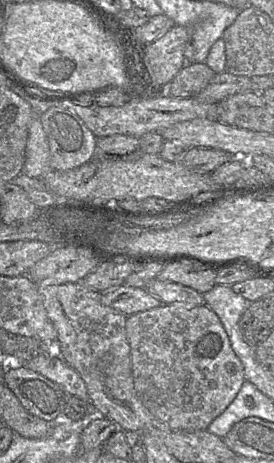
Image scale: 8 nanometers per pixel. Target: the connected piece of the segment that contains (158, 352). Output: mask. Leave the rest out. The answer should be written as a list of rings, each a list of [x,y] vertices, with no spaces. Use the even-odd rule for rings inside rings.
[[[162,304],[128,316],[126,336],[131,349],[132,377],[136,393],[157,419],[173,431],[203,431],[234,401],[244,382],[244,367],[232,349],[228,334],[206,304]]]

